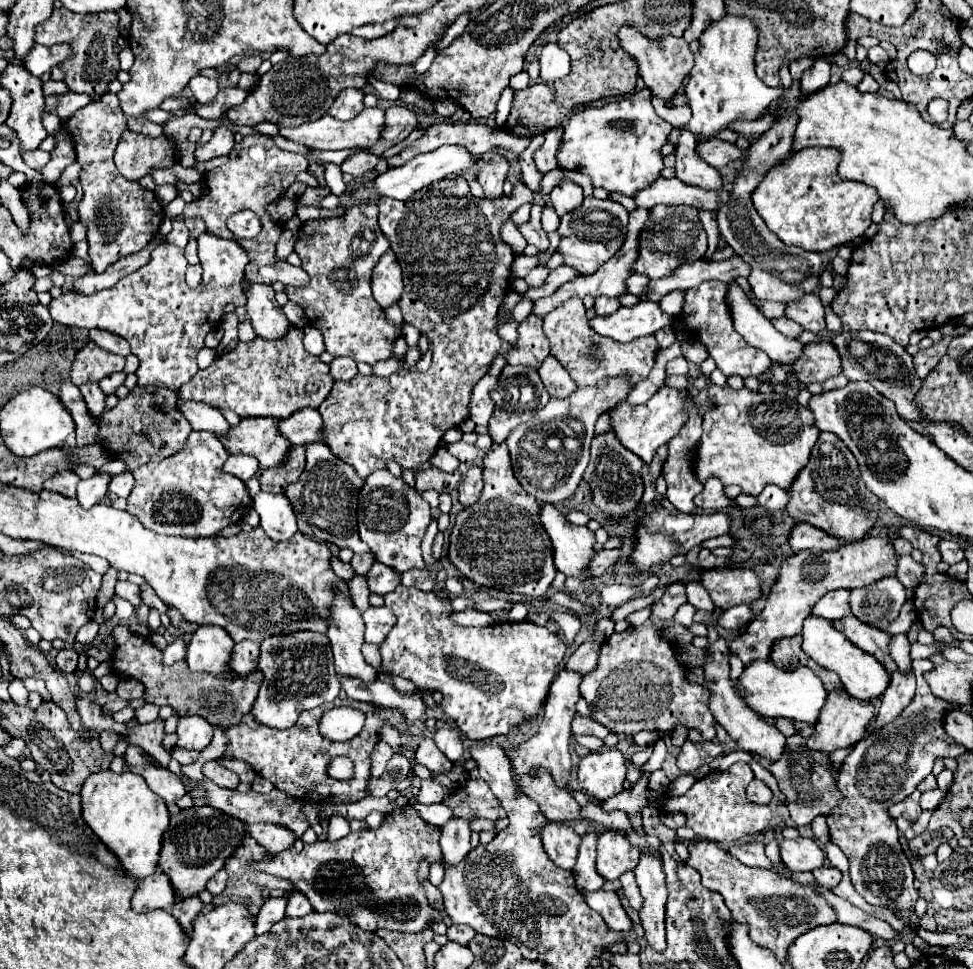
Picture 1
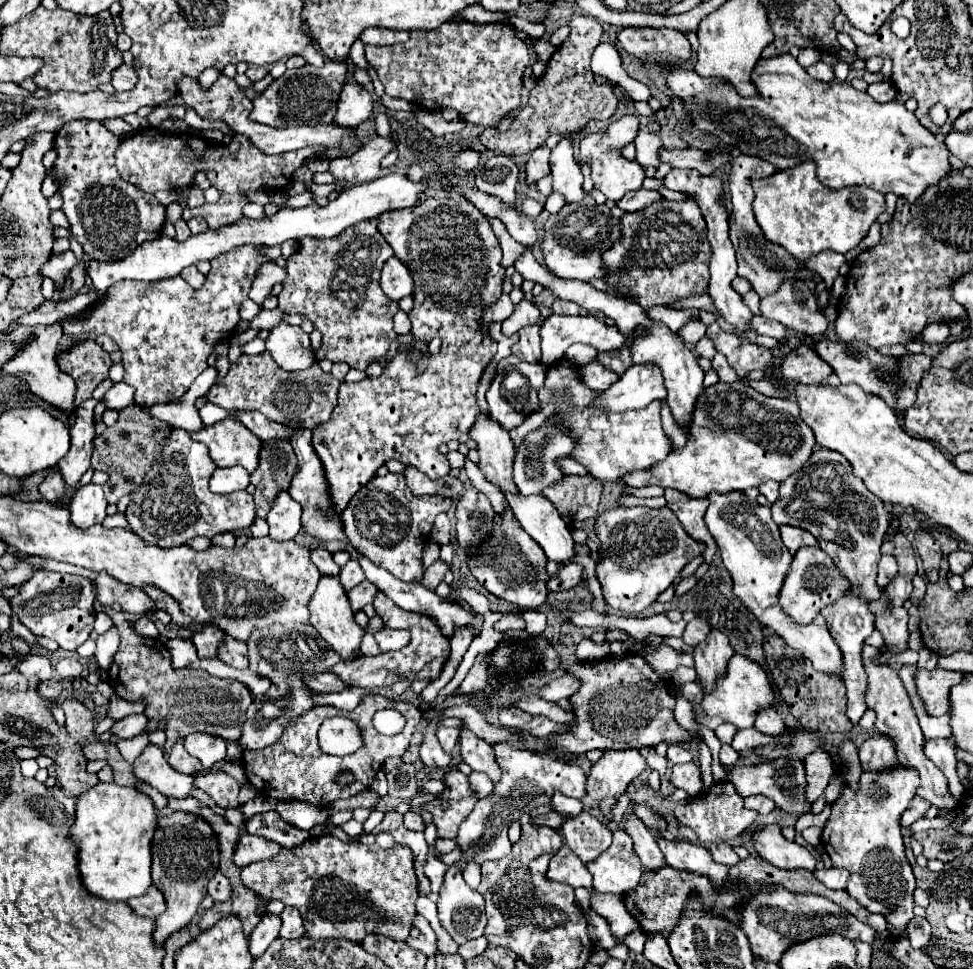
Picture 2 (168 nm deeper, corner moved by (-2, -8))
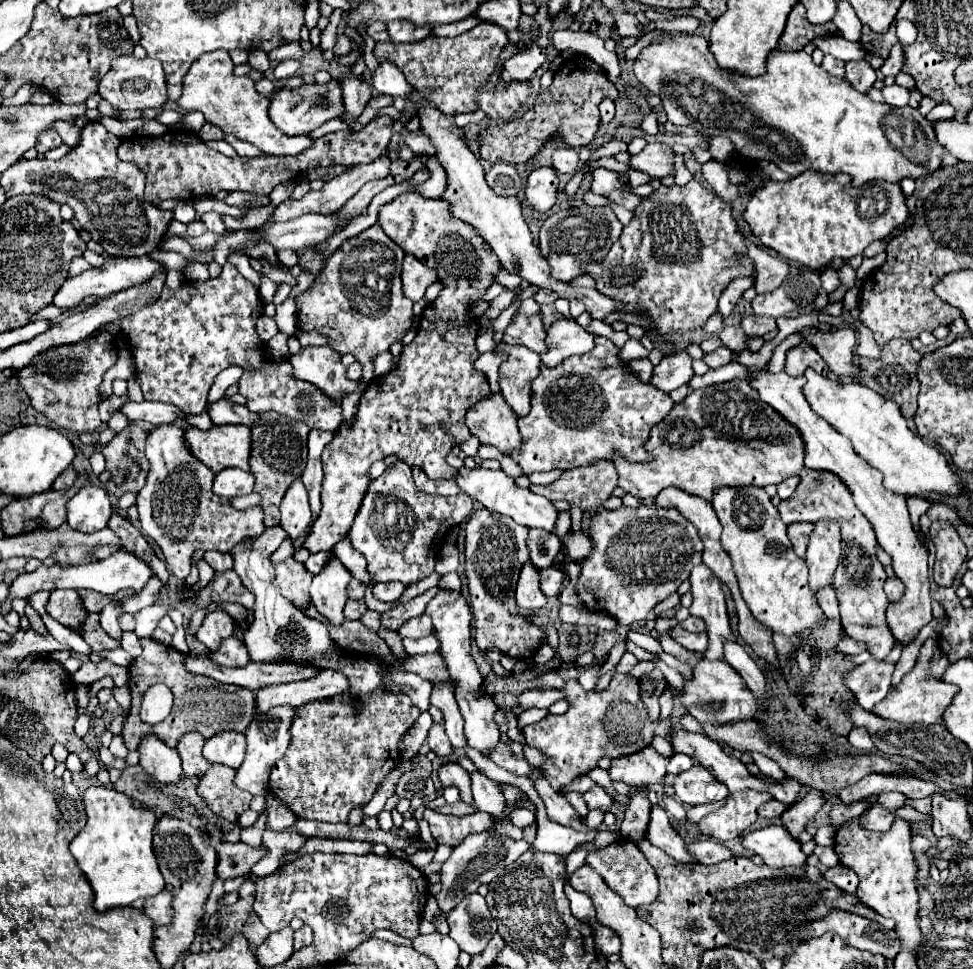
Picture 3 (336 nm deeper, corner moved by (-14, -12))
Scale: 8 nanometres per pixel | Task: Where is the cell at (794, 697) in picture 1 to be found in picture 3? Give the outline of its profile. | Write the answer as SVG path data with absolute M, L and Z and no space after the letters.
M707 658L699 660L697 666L691 668L691 680L683 682L679 702L701 724L749 720L755 716L755 698L751 690L747 688L741 674L735 672L725 660L707 660Z

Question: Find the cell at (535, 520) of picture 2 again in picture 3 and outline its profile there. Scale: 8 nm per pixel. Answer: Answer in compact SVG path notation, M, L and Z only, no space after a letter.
M459 468L457 470L457 478L455 478L457 486L461 488L461 492L469 494L471 498L475 498L479 504L483 504L487 510L497 512L497 514L505 514L511 516L517 524L527 526L527 528L541 528L541 530L549 530L555 532L555 520L557 520L557 508L543 496L533 494L527 488L519 488L513 478L509 478L503 470L485 470L485 468Z

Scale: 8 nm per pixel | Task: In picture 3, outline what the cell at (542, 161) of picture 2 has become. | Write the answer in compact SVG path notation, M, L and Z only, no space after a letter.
M537 168L529 174L525 186L525 198L537 212L547 212L555 204L557 174L553 168Z

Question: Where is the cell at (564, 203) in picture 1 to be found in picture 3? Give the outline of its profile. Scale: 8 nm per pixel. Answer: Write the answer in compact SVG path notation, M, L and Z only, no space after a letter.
M557 148L553 150L553 168L561 174L575 174L579 166L579 158L577 158L577 150L575 148Z

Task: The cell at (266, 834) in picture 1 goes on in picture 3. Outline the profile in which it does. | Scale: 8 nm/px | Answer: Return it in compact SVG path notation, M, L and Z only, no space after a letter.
M219 842L215 846L217 852L217 868L215 874L219 880L237 878L239 874L249 874L251 868L267 854L265 848L251 848L243 842Z

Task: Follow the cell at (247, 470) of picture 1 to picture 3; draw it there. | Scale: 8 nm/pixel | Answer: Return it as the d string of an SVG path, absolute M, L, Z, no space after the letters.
M225 468L215 476L213 482L213 492L223 498L235 498L235 496L245 496L253 492L255 478L251 472L239 470L239 468Z

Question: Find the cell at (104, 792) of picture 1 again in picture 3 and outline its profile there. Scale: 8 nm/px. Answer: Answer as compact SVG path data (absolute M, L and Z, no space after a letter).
M107 786L87 788L83 794L83 802L87 824L71 840L69 848L79 862L79 868L89 878L95 894L95 910L105 912L109 908L131 906L137 898L159 894L165 882L157 868L157 858L151 846L157 816L151 810L135 808L131 798Z

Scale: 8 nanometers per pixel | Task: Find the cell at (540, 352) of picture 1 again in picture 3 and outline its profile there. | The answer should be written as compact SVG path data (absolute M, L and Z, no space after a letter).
M533 298L521 302L513 322L503 334L503 342L509 342L511 346L525 346L537 354L543 354L543 350L547 350L545 326L541 322L539 304Z

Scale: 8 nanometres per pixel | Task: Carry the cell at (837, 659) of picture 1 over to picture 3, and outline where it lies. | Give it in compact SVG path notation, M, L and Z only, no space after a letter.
M723 486L715 490L711 504L723 526L721 542L733 560L739 588L751 614L763 626L785 636L823 622L825 614L809 588L807 564L791 550L787 526L781 522L767 492L757 486Z

